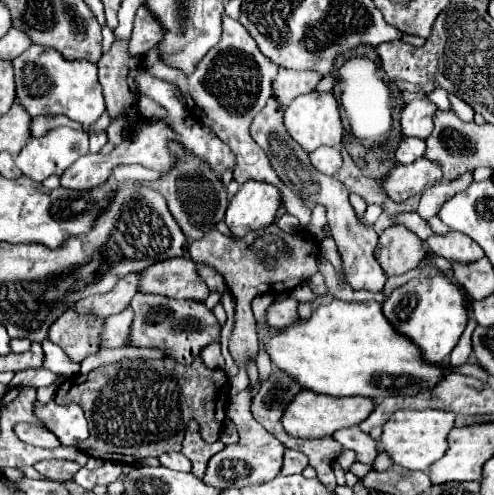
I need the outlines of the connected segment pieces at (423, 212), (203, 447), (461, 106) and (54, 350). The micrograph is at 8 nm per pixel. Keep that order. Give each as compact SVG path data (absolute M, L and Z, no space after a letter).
M470 170L470 172L462 174L460 178L456 178L452 182L442 182L442 184L434 184L434 186L426 188L422 198L420 198L420 204L418 204L418 214L424 220L436 216L436 210L438 210L440 202L444 202L444 198L448 198L448 194L456 194L456 192L460 192L460 190L464 190L472 184L472 180L474 180L472 174L474 172Z
M190 422L188 426L188 432L186 432L186 438L184 438L184 444L182 444L182 454L186 458L190 458L192 462L192 474L196 478L202 478L204 476L204 470L206 470L206 464L210 460L212 454L220 452L224 448L222 442L214 442L214 444L208 444L200 438L200 432L198 432L198 426L196 422Z
M450 94L450 102L452 102L452 110L456 112L456 116L460 116L464 122L472 122L474 110L472 110L466 102L462 102L462 100L456 98L454 94Z
M44 340L42 348L44 348L44 354L46 354L44 368L48 368L52 372L58 372L58 374L64 374L68 378L72 378L74 374L80 372L80 364L72 362L58 344L54 344L50 340Z

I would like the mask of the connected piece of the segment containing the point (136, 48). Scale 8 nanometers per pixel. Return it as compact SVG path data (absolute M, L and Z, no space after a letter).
M140 6L136 12L136 18L134 18L134 30L132 30L132 38L128 44L128 52L134 58L144 58L148 54L148 50L156 46L156 42L160 42L160 26L156 26L156 22L152 22L152 16L148 14L148 10L144 10L144 6Z

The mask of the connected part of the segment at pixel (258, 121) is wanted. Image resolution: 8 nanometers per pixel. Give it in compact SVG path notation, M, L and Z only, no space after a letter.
M270 98L268 104L264 106L264 110L252 120L250 136L268 154L270 164L282 182L292 186L292 190L296 190L296 194L302 200L312 200L314 204L322 204L326 208L328 228L332 232L334 242L338 244L338 252L342 258L342 270L344 270L348 284L352 288L368 288L372 292L382 292L386 278L384 278L384 272L380 270L380 264L372 256L378 234L374 232L372 226L364 226L358 222L358 218L348 202L348 190L342 182L338 182L332 176L318 174L318 170L312 170L312 164L308 162L308 154L304 154L304 150L300 150L300 146L296 146L296 142L292 142L292 138L288 138L288 134L284 134L282 114L284 112L280 110L280 106L276 106L274 98Z

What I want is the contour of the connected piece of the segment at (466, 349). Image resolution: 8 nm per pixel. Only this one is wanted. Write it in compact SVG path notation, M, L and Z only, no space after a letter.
M467 300L466 307L469 312L468 324L462 333L457 345L450 353L450 362L453 366L459 366L468 362L469 357L472 354L471 337L474 329L477 326L477 322L473 316L473 303Z

